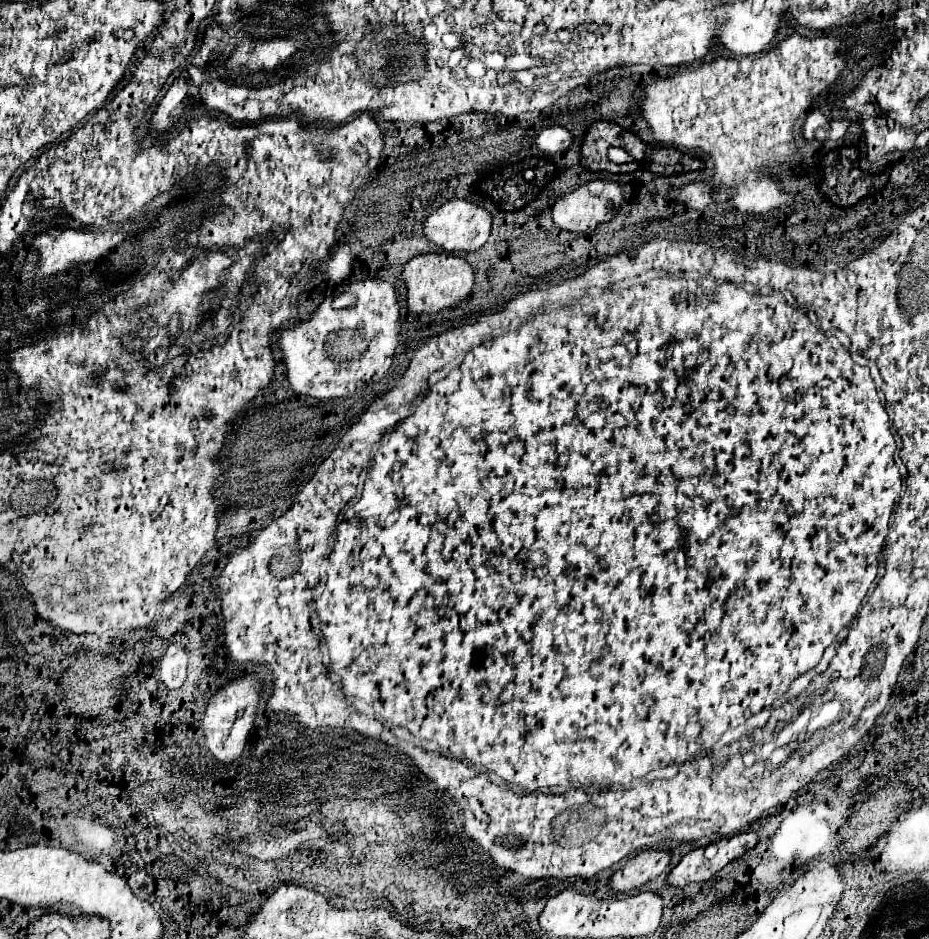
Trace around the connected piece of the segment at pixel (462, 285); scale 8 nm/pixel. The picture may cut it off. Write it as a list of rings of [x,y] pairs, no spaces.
[[[449,252],[441,254],[423,254],[411,258],[401,272],[403,282],[407,284],[407,308],[411,314],[423,312],[439,312],[443,308],[450,308],[464,300],[471,294],[473,288],[473,270],[471,266]]]

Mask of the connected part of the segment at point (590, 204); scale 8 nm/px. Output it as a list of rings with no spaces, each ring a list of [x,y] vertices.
[[[591,180],[587,184],[577,186],[573,192],[557,198],[551,204],[551,218],[553,218],[553,224],[559,226],[561,230],[589,232],[589,230],[595,230],[597,224],[609,220],[615,214],[615,208],[621,206],[623,202],[625,202],[625,198],[623,198],[619,184],[609,182],[609,180]]]

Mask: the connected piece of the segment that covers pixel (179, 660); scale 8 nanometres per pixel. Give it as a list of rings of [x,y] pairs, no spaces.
[[[171,644],[165,650],[165,656],[161,658],[161,680],[169,688],[179,688],[185,682],[187,674],[187,654],[185,648]]]

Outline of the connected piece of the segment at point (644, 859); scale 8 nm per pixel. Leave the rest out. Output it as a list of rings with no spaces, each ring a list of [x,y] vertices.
[[[647,850],[639,856],[627,860],[627,864],[617,870],[607,888],[615,894],[625,894],[631,890],[639,890],[649,880],[657,878],[671,862],[671,854],[667,850]]]

